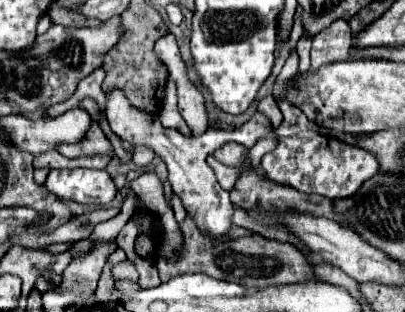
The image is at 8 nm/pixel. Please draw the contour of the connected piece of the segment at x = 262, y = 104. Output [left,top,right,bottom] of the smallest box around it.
[258,96,282,128]

